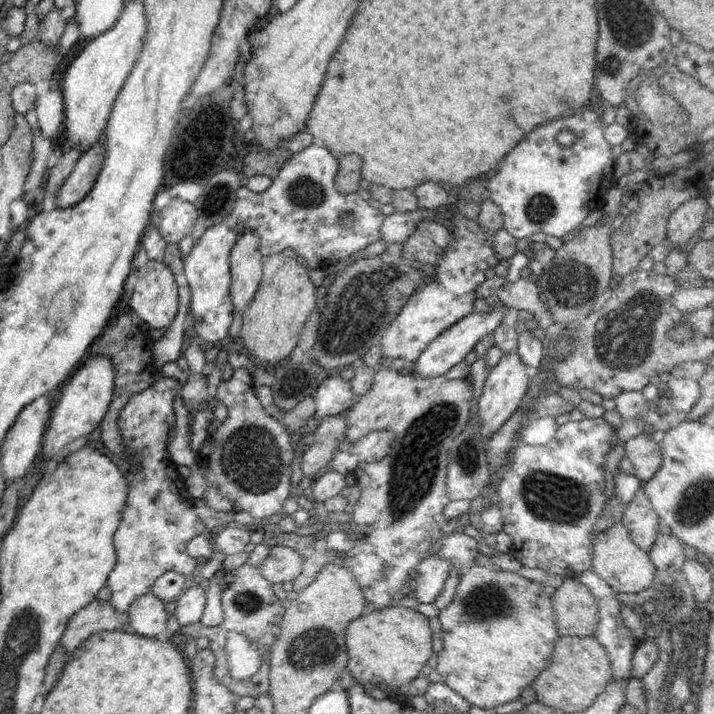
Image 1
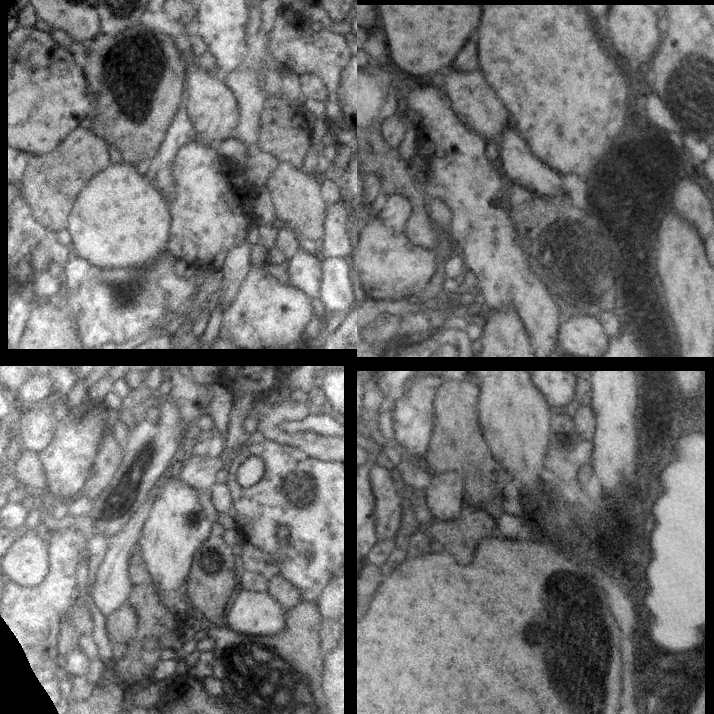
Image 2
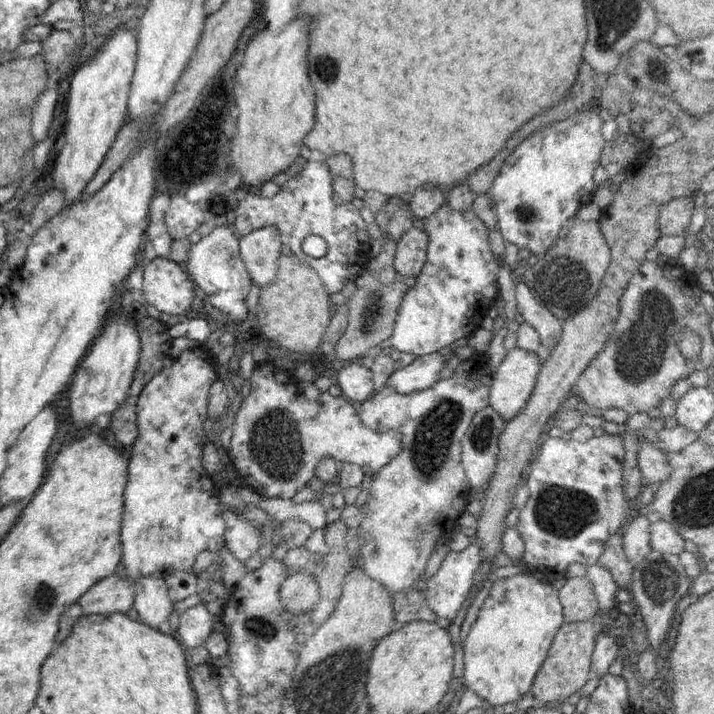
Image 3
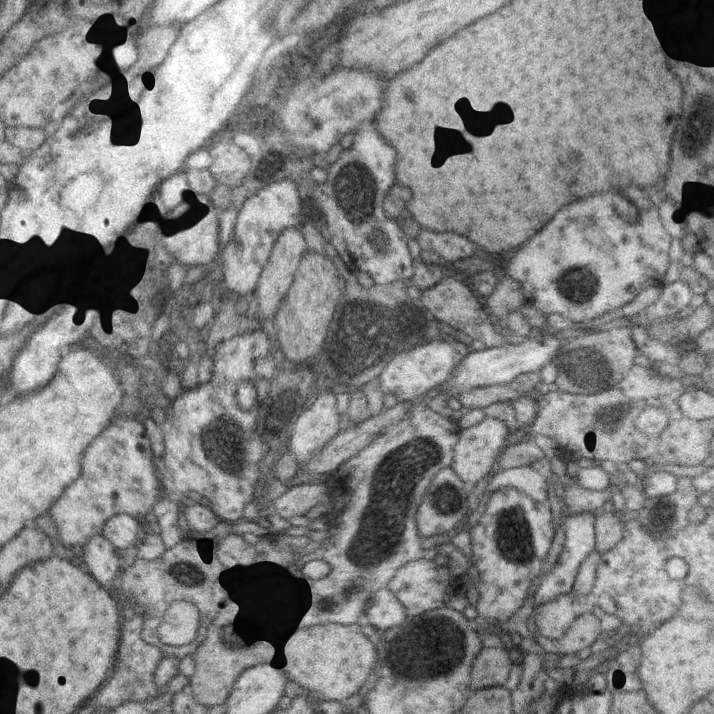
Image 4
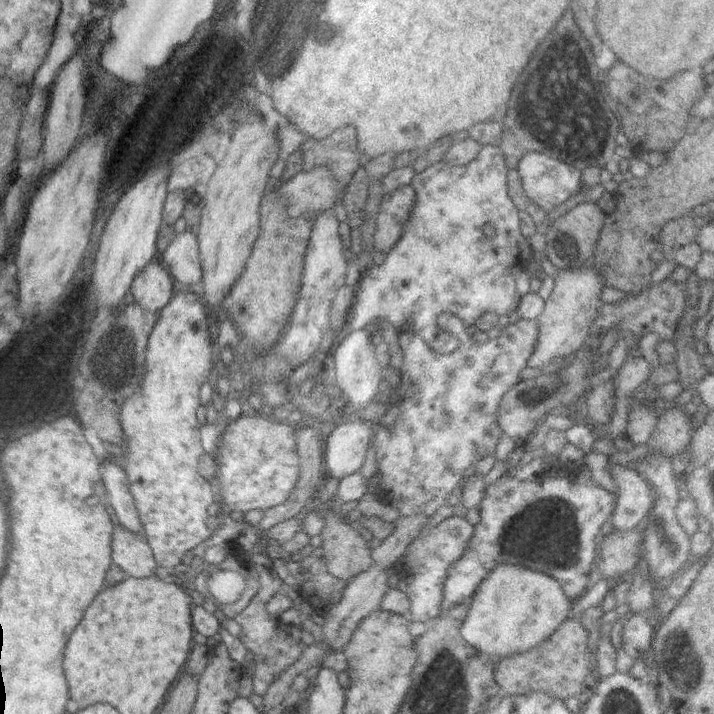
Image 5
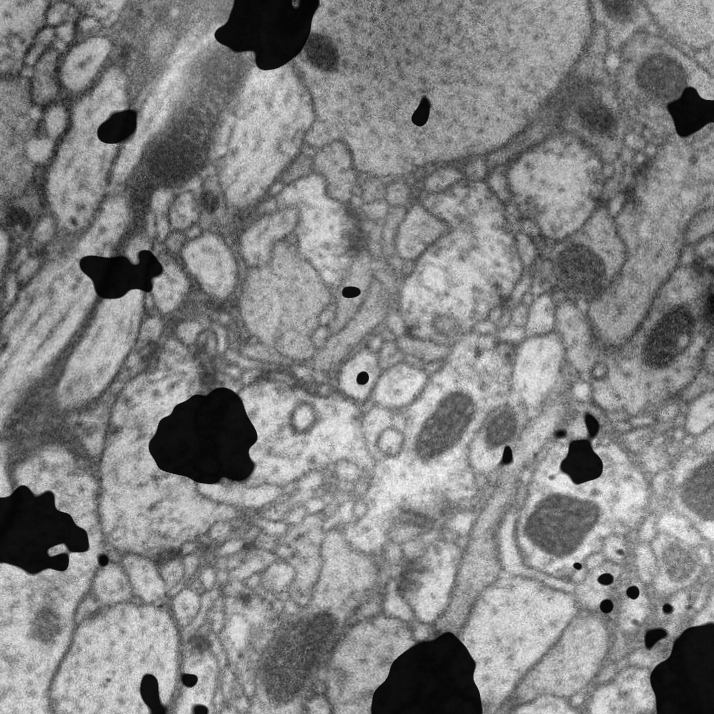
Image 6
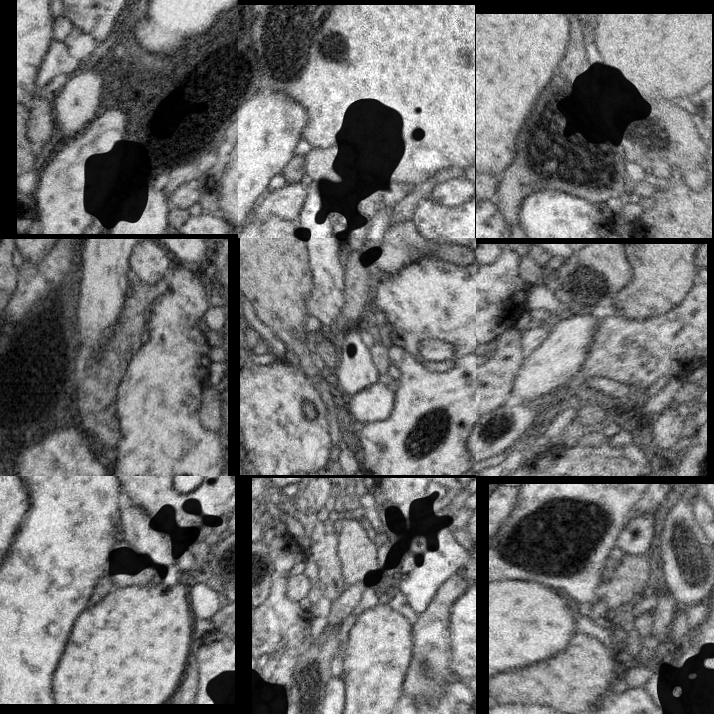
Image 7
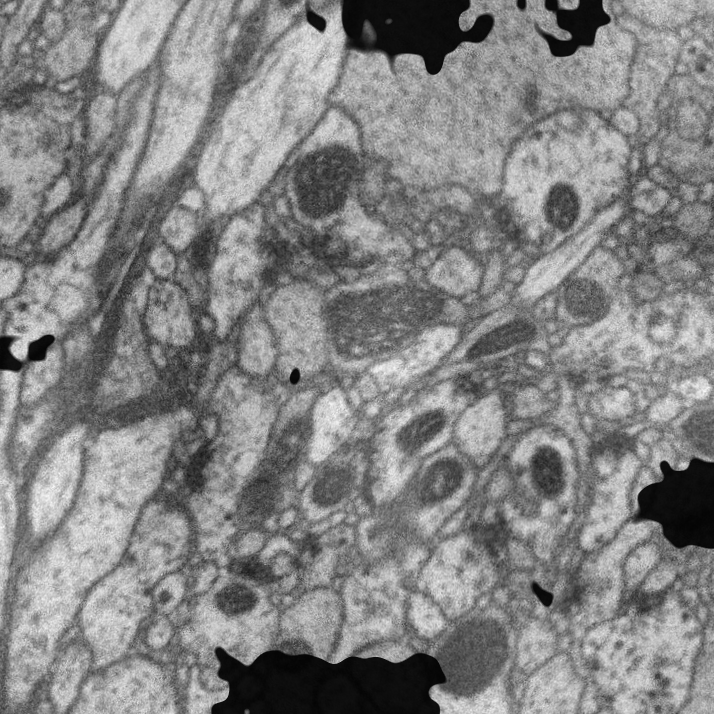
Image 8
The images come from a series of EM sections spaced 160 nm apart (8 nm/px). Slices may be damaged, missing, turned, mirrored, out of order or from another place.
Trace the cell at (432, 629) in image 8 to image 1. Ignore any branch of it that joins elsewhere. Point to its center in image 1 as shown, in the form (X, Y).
(432, 572)

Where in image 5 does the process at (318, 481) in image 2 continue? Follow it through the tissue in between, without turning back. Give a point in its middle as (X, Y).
(445, 260)

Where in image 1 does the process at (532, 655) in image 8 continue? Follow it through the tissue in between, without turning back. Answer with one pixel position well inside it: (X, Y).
(576, 607)

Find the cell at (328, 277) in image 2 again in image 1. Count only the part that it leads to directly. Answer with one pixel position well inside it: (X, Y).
(447, 350)

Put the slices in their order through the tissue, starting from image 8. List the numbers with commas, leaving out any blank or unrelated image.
8, 4, 1, 3, 6, 7, 5, 2

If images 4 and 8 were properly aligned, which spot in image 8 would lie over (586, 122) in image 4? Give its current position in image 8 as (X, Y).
(533, 56)

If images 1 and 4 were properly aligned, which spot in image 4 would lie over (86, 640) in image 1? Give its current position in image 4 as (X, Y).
(34, 546)

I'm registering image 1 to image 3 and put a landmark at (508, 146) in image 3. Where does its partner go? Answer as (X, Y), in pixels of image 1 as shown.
(512, 145)

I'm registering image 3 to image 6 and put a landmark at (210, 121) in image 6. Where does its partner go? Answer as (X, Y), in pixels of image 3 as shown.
(210, 123)

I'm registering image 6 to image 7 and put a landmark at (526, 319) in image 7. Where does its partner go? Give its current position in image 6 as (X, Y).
(533, 288)

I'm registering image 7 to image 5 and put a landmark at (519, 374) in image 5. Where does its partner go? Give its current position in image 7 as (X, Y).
(504, 397)

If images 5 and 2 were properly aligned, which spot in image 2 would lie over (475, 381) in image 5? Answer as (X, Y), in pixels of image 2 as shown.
(226, 403)

